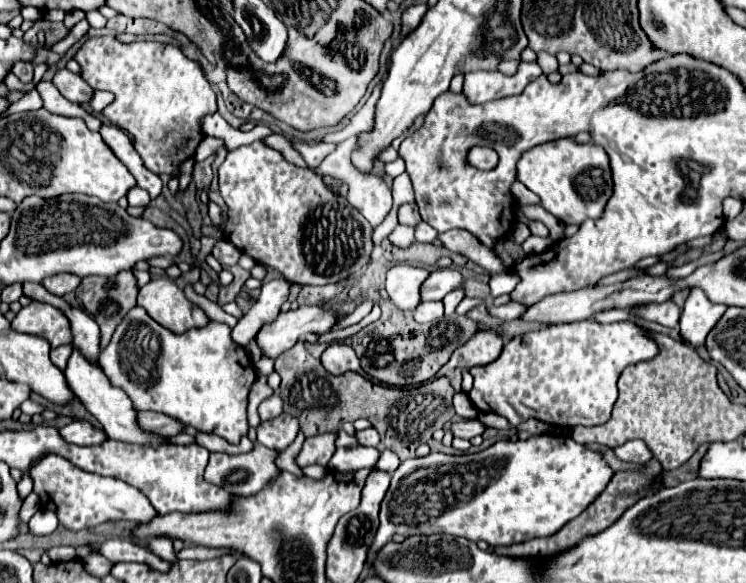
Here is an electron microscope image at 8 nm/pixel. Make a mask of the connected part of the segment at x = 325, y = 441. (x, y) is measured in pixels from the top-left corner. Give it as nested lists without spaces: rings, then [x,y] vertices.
[[[323,433],[317,437],[309,437],[303,443],[303,449],[297,457],[297,465],[299,467],[307,467],[307,465],[321,465],[327,467],[329,459],[335,453],[335,435],[333,433]]]

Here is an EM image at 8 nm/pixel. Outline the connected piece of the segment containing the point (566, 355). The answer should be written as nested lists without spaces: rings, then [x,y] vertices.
[[[597,321],[549,325],[545,329],[509,339],[499,355],[499,361],[469,369],[475,379],[469,399],[479,411],[503,415],[511,419],[513,425],[519,425],[529,417],[547,421],[559,429],[575,425],[601,425],[611,417],[611,409],[617,399],[617,379],[621,371],[627,365],[639,363],[643,359],[653,359],[655,353],[659,353],[657,343],[631,321],[611,325]]]

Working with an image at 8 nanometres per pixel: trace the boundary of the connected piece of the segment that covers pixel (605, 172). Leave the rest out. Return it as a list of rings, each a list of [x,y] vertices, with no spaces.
[[[557,139],[537,145],[523,153],[517,171],[517,179],[537,193],[541,205],[565,225],[581,225],[585,219],[597,219],[613,193],[609,157],[593,143],[581,145],[575,139]]]

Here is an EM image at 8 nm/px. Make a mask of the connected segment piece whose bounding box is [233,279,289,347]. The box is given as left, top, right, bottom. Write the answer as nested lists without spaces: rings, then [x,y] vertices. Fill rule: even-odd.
[[[275,279],[263,285],[259,299],[239,319],[239,323],[233,329],[235,343],[247,347],[263,325],[267,325],[269,321],[275,321],[275,317],[281,311],[281,305],[287,301],[287,295],[289,295],[289,283],[283,279]]]

